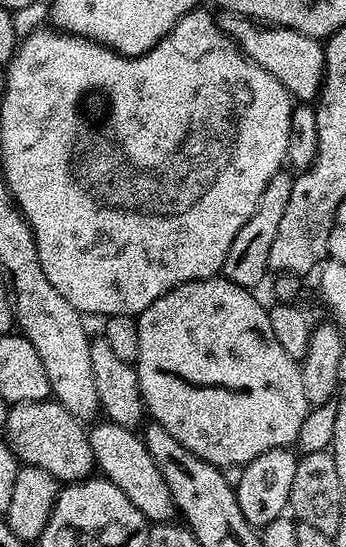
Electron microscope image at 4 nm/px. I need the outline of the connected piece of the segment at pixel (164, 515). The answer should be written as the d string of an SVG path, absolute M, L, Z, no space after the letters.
M111 422L100 423L93 423L87 433L96 468L104 471L101 472L103 479L114 482L114 486L118 486L118 490L122 490L122 494L126 494L150 522L171 521L174 516L172 495L166 486L166 478L162 478L162 470L154 466L154 458L150 458L143 439L131 428Z

